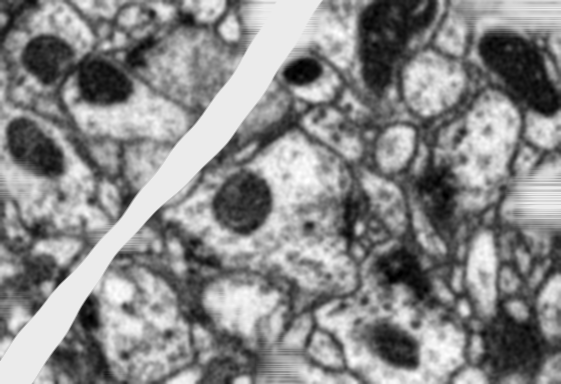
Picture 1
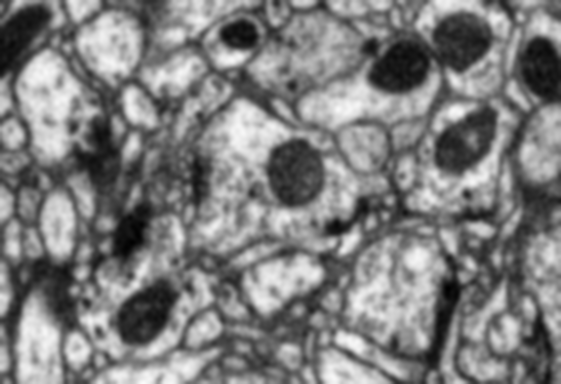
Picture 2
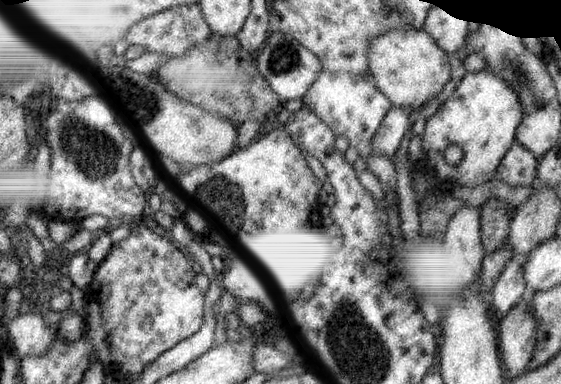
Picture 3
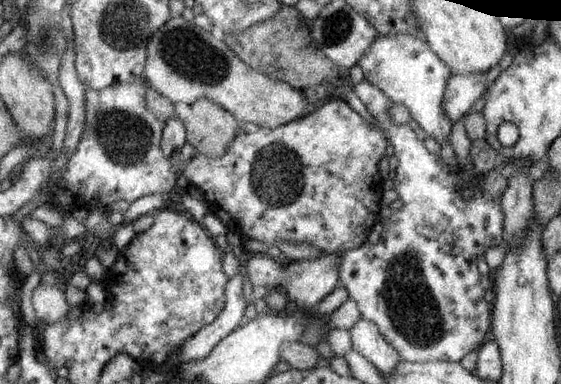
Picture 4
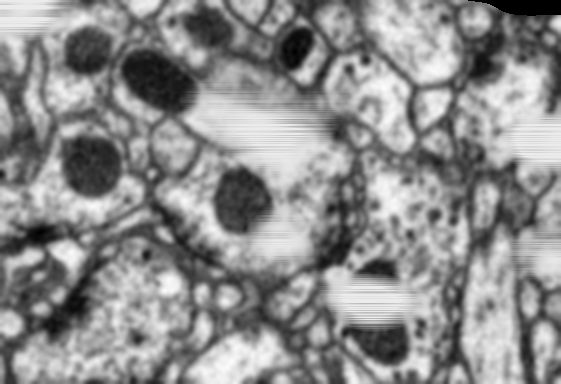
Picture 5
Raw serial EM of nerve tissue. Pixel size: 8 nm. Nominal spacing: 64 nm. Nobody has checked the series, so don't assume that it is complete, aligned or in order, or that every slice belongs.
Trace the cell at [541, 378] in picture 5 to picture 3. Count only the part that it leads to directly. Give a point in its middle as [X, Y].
[518, 330]

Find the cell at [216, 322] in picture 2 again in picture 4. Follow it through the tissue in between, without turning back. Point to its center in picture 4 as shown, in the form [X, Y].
[366, 339]

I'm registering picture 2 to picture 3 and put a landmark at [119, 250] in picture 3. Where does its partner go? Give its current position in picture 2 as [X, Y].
[428, 248]

